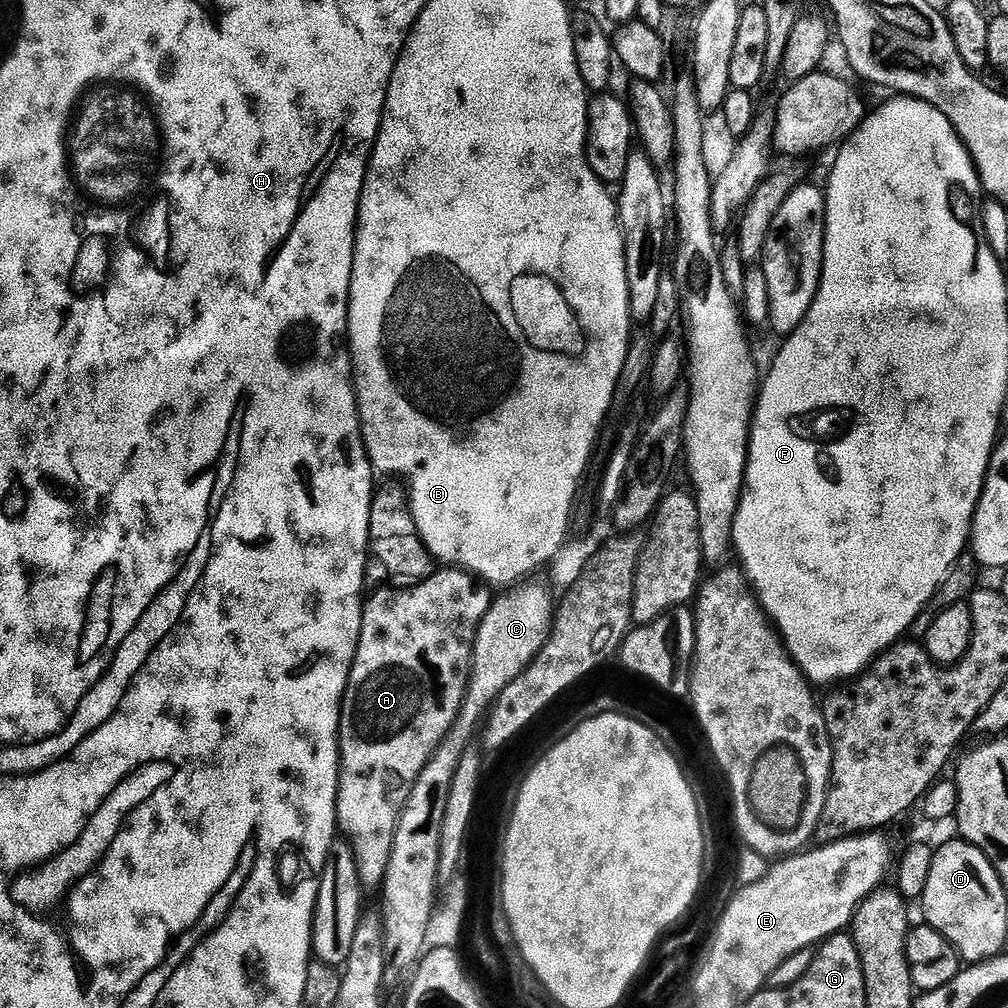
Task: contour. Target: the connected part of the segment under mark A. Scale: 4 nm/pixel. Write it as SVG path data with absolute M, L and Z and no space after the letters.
M451 566L443 569L444 576L440 570L436 570L431 576L411 586L404 586L401 592L395 592L392 588L384 588L367 597L364 601L364 617L362 618L362 630L356 657L350 670L348 688L344 692L344 705L340 708L340 785L338 786L338 798L336 799L336 822L341 833L346 832L348 836L358 833L373 833L382 839L387 848L392 847L395 838L396 824L407 806L408 797L413 792L416 780L423 772L435 754L436 748L446 738L455 719L458 718L460 708L465 707L464 696L469 685L469 673L472 670L472 647L478 634L479 624L483 622L487 612L492 606L493 593L490 594L489 585L481 582L471 572L465 572L463 568Z

